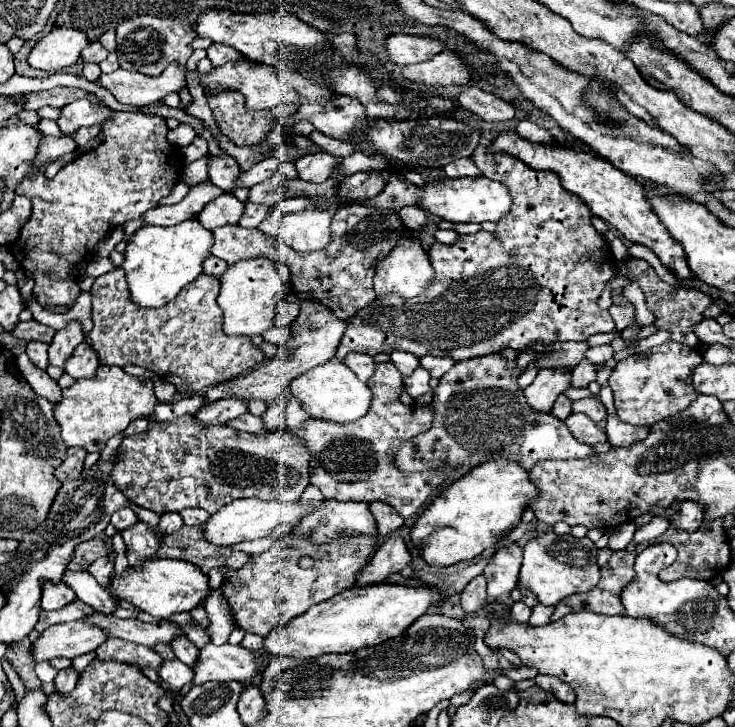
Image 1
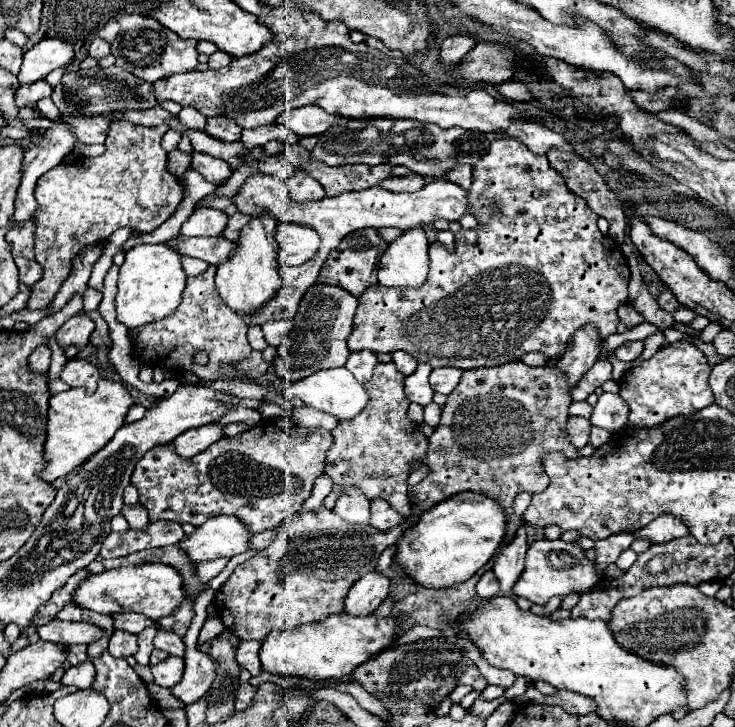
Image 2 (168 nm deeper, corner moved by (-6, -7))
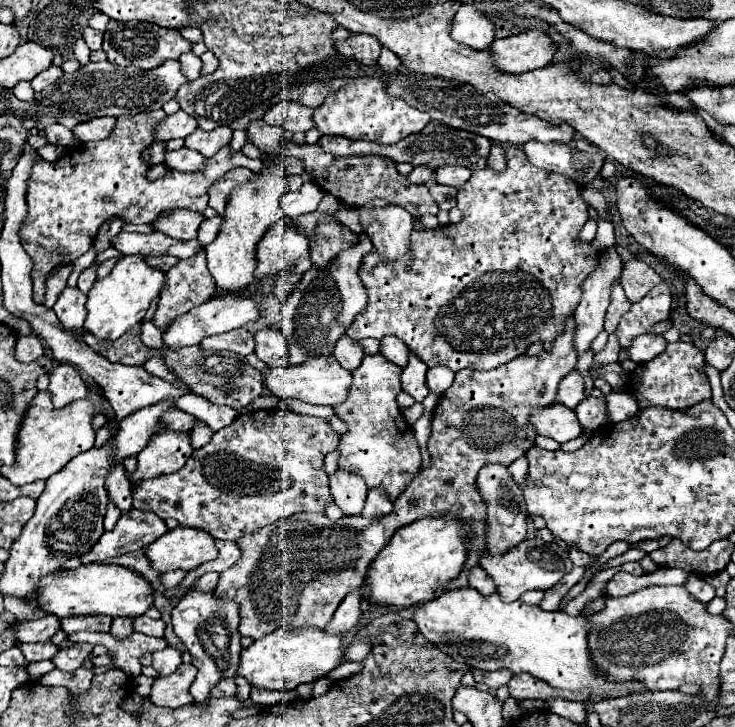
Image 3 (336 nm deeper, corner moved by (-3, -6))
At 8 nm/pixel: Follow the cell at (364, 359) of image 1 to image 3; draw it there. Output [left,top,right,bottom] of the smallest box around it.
[333,335,363,371]

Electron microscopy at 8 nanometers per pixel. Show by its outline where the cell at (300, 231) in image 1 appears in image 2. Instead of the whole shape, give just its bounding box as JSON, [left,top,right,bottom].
[278,224,320,266]

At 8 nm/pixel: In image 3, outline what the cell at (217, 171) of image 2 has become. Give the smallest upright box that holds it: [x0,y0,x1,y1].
[163,147,205,171]

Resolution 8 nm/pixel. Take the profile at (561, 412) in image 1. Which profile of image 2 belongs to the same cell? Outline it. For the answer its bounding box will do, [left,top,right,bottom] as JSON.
[568,402,592,418]

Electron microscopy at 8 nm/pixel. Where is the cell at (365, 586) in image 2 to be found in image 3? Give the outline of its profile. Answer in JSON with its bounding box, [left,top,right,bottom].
[325,591,361,635]

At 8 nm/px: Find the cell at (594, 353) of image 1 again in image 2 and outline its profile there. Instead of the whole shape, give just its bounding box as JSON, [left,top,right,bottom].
[612,342,644,362]

